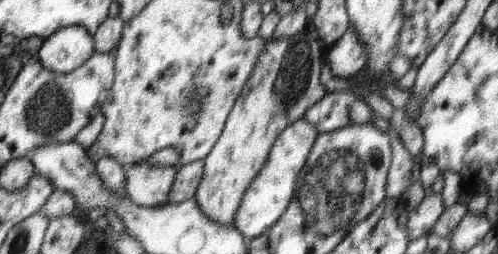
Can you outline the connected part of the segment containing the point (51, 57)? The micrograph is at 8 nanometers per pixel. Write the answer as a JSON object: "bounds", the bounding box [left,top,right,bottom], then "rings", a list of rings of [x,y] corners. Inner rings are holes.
{"bounds":[36,26,95,73],"rings":[[[84,26],[63,27],[44,37],[36,56],[54,73],[75,71],[95,54],[94,37]]]}

